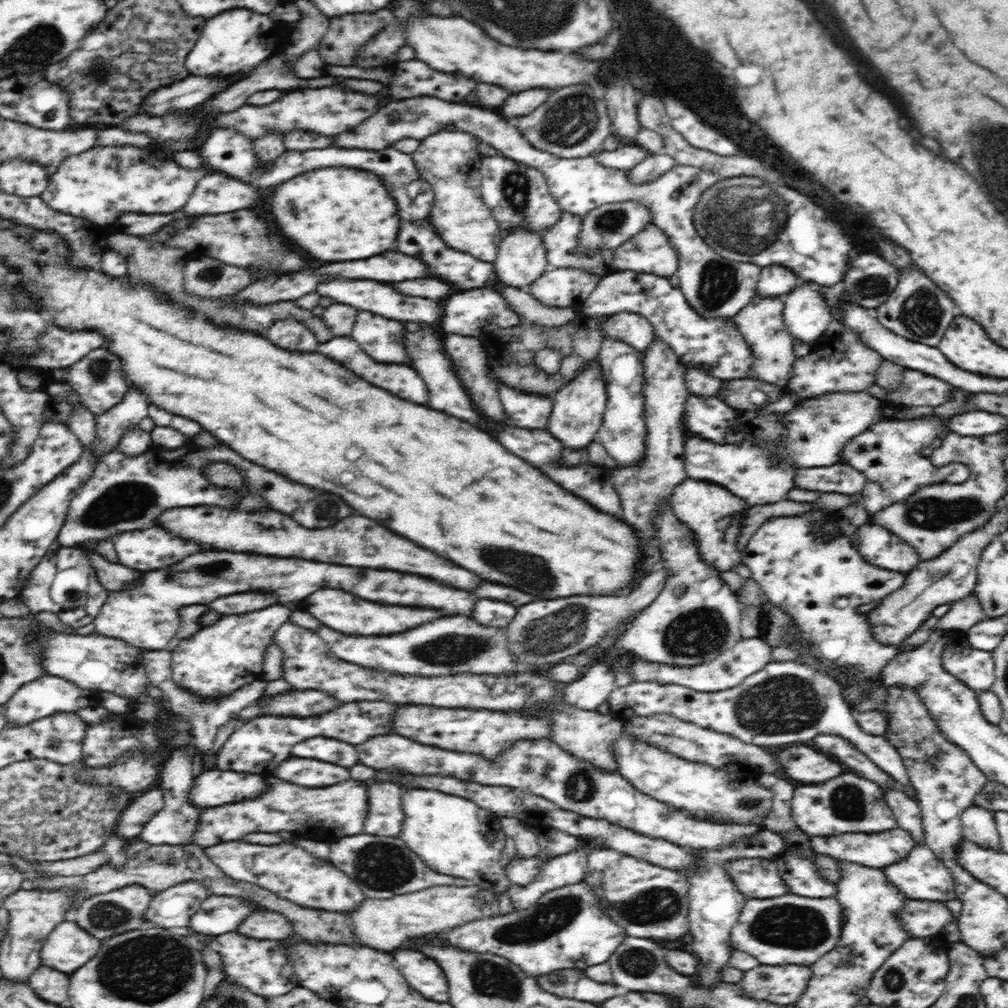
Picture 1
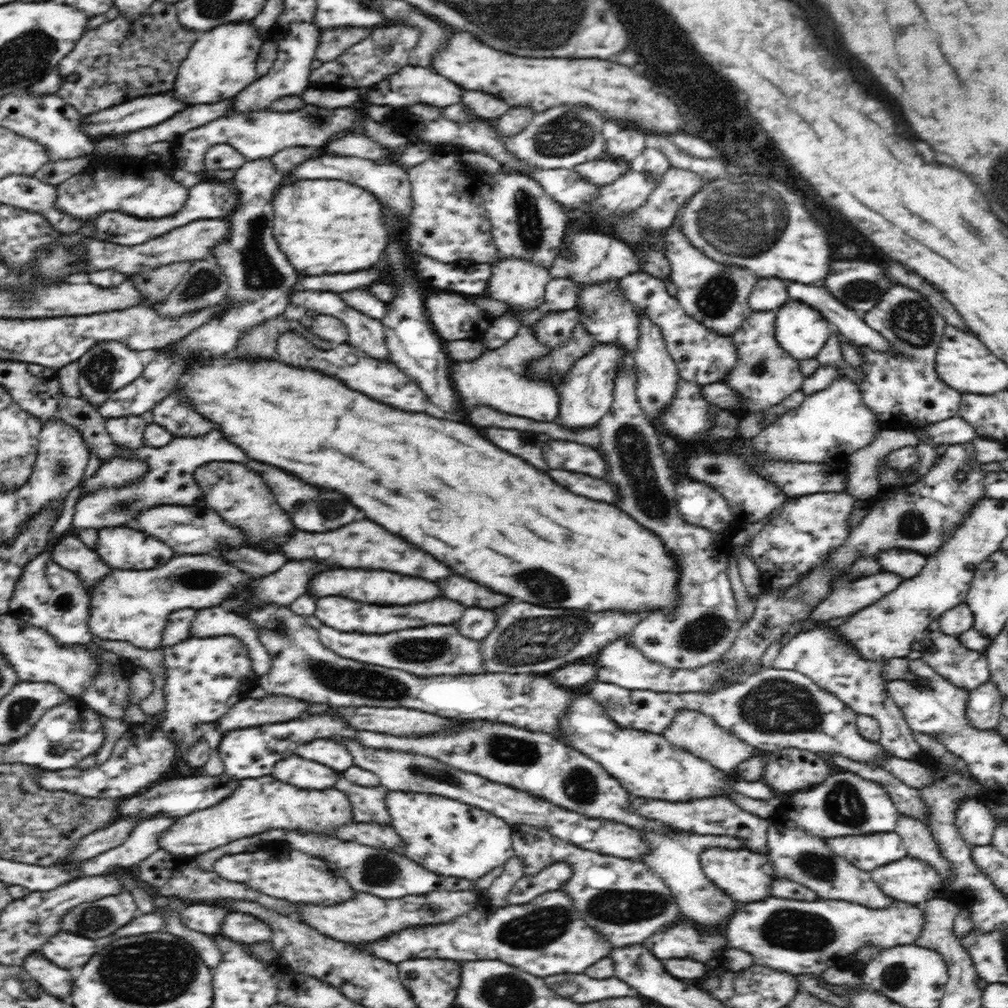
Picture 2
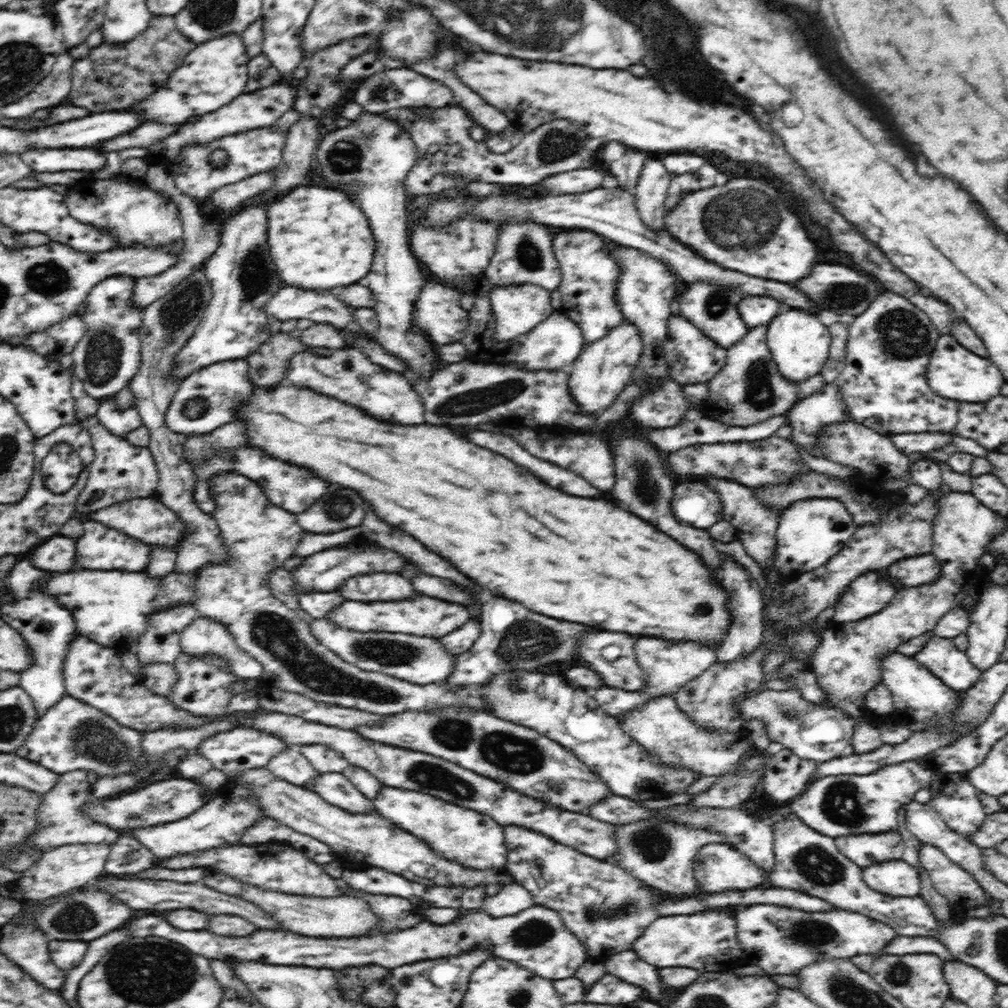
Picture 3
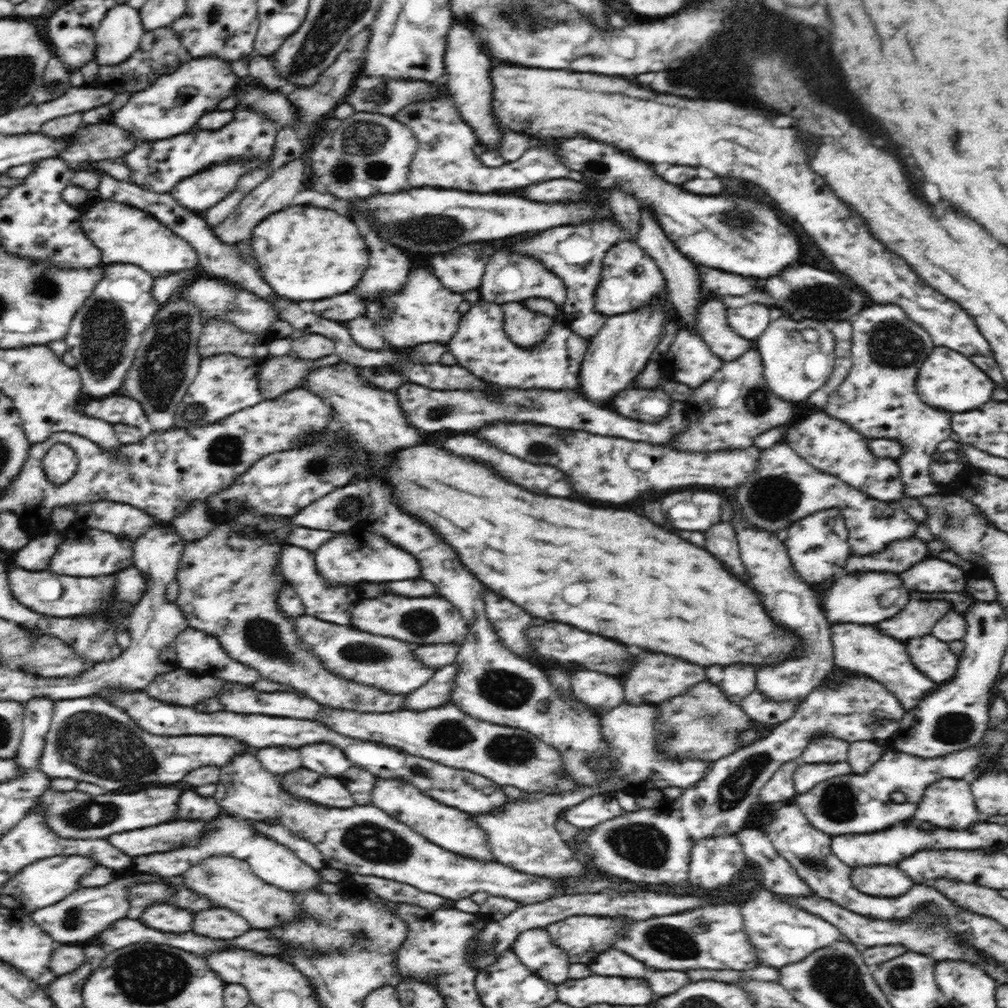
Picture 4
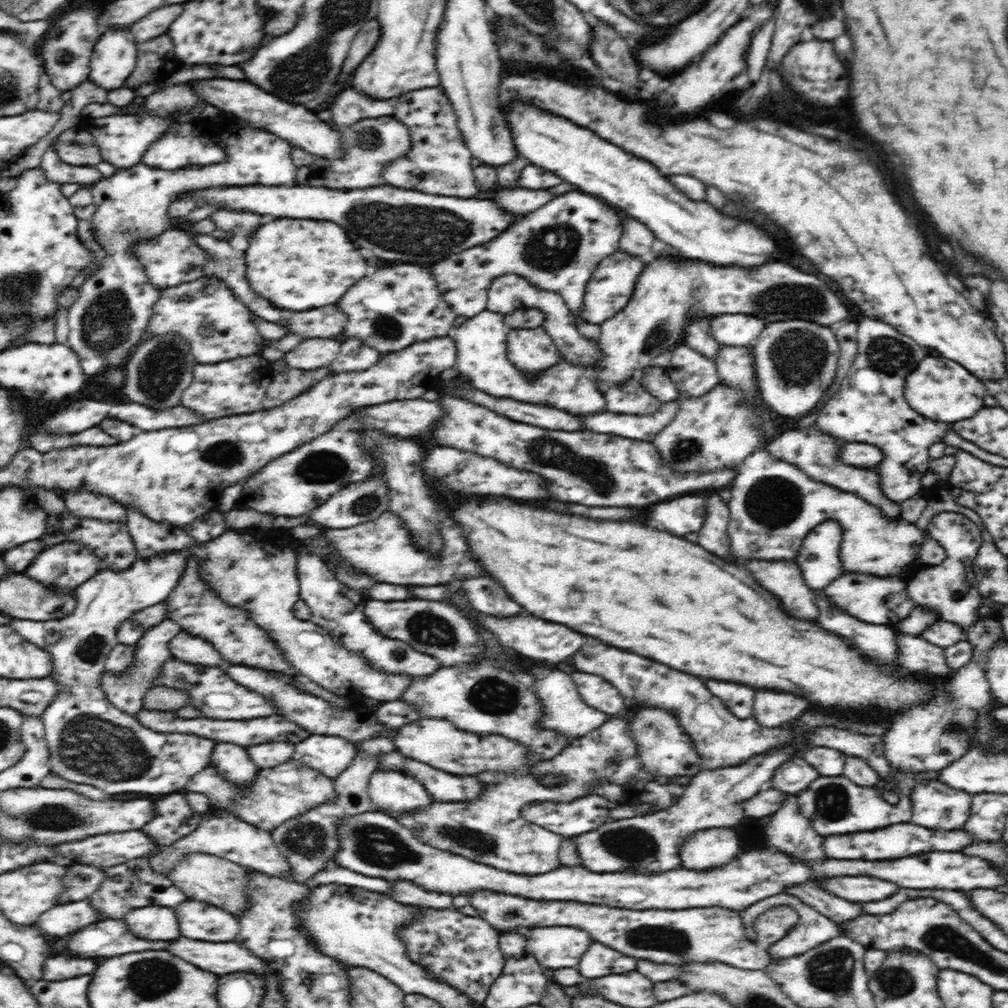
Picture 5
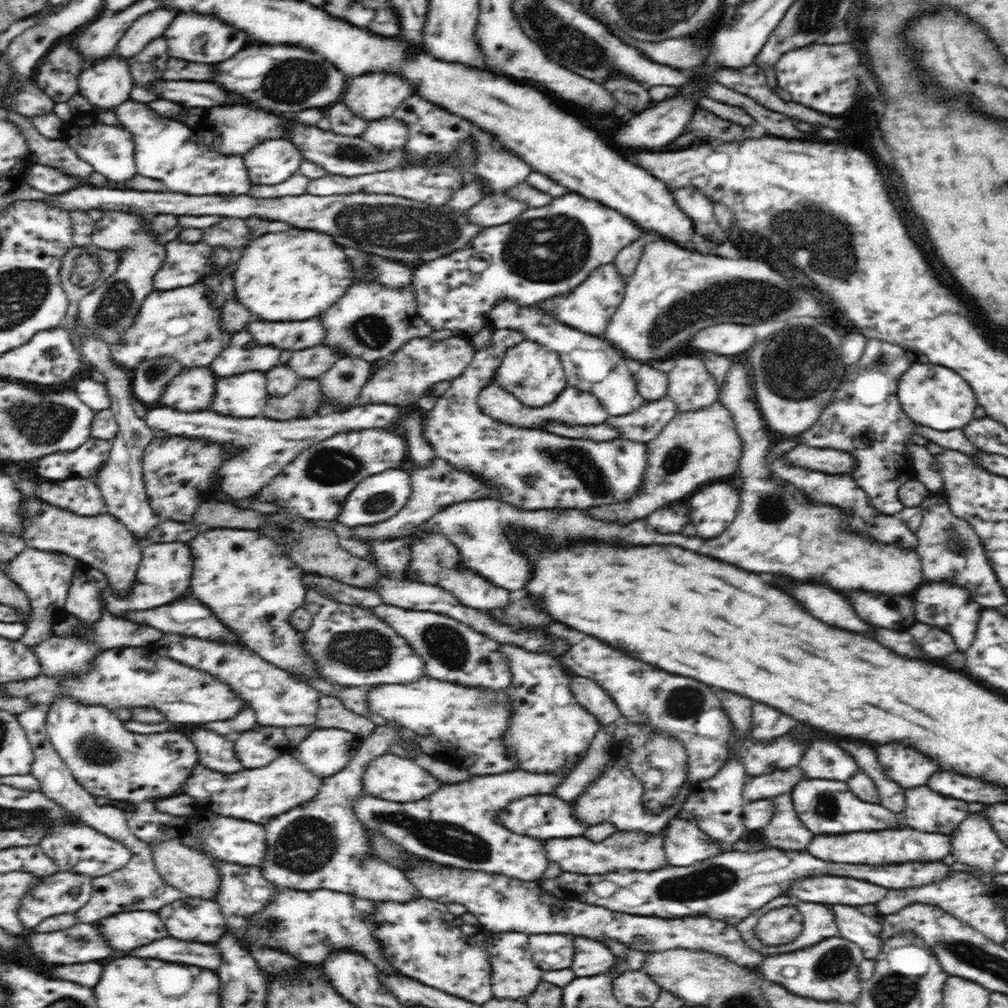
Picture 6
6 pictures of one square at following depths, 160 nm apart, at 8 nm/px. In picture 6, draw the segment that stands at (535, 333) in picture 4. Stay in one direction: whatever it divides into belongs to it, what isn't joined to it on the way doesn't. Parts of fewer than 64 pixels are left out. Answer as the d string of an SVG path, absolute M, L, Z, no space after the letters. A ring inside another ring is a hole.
M524 340L508 348L492 379L502 390L514 394L524 407L530 408L546 407L567 386L559 354L531 340Z

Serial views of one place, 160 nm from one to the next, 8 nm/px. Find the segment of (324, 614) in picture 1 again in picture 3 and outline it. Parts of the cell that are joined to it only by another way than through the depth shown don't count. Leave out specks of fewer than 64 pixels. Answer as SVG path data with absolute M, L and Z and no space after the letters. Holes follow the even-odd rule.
M416 596L416 600L400 600L400 602L356 602L350 600L338 608L338 612L332 612L328 616L334 624L342 628L360 632L370 630L382 630L382 632L400 632L403 634L414 634L416 636L428 636L428 638L440 638L460 628L469 620L468 612L464 606L448 604L444 600L434 600L428 596Z

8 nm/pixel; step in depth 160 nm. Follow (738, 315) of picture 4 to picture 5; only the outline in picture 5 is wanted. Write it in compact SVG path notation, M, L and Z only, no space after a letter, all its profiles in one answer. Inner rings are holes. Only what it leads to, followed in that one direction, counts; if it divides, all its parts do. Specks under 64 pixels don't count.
M722 314L710 319L710 330L721 346L750 347L766 328L767 323L757 316Z

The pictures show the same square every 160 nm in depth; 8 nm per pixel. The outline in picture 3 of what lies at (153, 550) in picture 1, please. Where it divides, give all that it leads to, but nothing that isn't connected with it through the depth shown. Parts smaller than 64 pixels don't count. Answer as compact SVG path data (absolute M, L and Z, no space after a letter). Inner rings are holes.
M86 522L84 524L84 536L76 540L75 570L107 570L107 571L144 571L150 558L150 546L138 542L136 538L130 538L118 530L106 528L98 522Z

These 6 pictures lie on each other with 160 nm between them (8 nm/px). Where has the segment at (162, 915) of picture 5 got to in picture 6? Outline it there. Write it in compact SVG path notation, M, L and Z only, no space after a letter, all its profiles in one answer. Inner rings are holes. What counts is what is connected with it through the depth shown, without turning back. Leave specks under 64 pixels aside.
M124 912L92 924L100 928L112 950L132 950L166 936L166 926L156 912Z

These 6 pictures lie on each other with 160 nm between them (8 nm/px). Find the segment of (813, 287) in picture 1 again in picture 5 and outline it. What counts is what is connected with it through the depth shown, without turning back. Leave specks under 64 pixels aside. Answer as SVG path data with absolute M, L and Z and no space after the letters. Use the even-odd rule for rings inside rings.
M771 320L755 340L755 378L761 404L775 416L810 413L836 376L839 342L833 327L807 320Z

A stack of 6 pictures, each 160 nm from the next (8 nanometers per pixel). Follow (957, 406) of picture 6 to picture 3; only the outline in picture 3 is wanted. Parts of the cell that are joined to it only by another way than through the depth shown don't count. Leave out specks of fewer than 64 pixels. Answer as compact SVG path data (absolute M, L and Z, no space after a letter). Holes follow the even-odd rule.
M942 334L932 354L927 368L927 381L934 394L958 402L983 403L1000 394L1004 378L1000 370L986 358L982 358L968 348L964 348L951 334Z

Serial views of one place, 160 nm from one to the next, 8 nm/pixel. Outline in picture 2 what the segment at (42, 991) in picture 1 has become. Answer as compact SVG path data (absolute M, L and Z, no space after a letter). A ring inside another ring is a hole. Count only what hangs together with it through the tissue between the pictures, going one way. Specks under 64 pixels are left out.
M41 952L30 954L26 958L26 970L30 972L30 976L52 996L66 996L72 990L72 976L68 970L58 968L56 964L52 964L47 960Z

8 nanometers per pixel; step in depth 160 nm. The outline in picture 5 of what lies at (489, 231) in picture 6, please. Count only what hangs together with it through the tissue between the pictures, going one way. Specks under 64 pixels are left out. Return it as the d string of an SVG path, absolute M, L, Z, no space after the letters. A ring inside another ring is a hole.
M568 192L543 204L536 212L522 216L486 244L438 261L429 271L442 298L456 317L468 319L480 314L487 306L488 288L492 280L502 274L519 274L538 288L557 292L576 317L578 333L585 339L597 339L601 325L579 318L580 309L586 285L598 263L619 250L622 229L623 222L614 208L584 192Z

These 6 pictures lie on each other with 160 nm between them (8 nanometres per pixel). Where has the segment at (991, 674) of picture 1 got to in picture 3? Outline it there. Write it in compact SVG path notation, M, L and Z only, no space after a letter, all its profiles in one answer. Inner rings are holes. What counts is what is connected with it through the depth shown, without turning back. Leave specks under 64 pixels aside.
M933 636L913 657L934 673L946 687L956 692L966 692L974 687L982 670L978 670L965 651L956 648L953 639Z

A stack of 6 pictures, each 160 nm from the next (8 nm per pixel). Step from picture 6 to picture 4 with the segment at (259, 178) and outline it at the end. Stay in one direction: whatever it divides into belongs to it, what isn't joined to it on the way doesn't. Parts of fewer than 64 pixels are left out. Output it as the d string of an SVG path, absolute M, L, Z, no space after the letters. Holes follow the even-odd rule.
M236 104L232 111L233 120L217 131L206 132L205 129L200 129L196 134L186 132L180 136L170 136L166 140L140 144L138 148L134 148L124 156L125 164L132 171L127 181L154 192L171 192L178 182L198 174L204 168L210 168L210 164L228 162L232 158L239 160L259 158L271 161L279 126L257 110L246 108L241 104ZM110 263L103 268L102 278L96 283L92 294L84 301L84 304L76 311L74 318L72 318L68 332L64 338L65 343L67 344L67 351L76 358L76 366L75 368L79 372L81 376L82 383L82 392L91 395L96 398L110 397L114 395L120 388L122 388L126 373L129 371L129 368L132 366L132 363L135 359L136 351L140 346L140 343L143 339L144 331L150 326L152 320L154 320L154 316L156 316L156 312L161 308L162 304L158 303L154 297L152 297L152 286L154 286L154 277L147 273L145 270L142 270L139 266L135 264L124 264L124 263Z

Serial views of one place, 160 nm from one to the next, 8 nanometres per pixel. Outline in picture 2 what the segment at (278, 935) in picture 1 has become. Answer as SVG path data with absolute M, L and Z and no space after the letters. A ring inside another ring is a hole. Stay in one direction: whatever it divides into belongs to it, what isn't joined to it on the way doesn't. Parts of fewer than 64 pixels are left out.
M236 912L226 916L226 922L222 924L222 934L234 942L244 942L244 944L266 942L272 938L272 930L262 920Z

